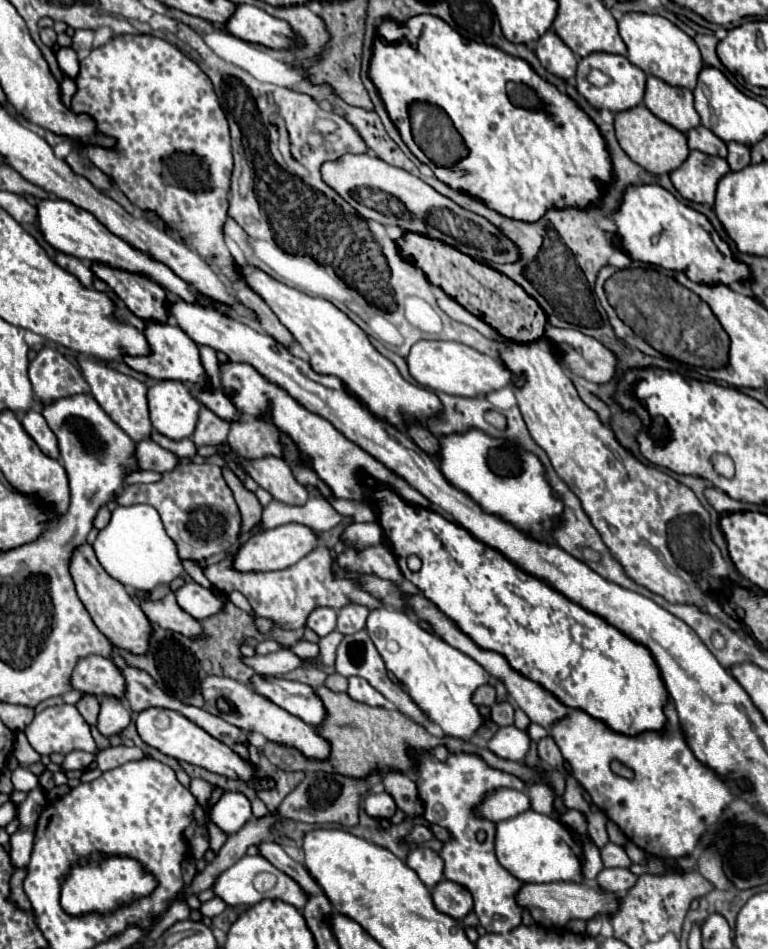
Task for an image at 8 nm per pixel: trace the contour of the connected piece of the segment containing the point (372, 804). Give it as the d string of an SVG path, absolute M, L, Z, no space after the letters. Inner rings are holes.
M383 789L371 793L365 799L365 811L369 817L383 817L383 819L391 819L393 813L397 811L397 805L393 801L393 797L389 793L385 793Z

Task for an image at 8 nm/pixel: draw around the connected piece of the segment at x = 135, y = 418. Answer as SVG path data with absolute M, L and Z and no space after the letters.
M77 357L77 363L79 363L79 369L85 377L85 381L91 385L91 393L95 397L95 401L105 409L105 413L135 441L145 441L145 439L151 439L151 433L153 433L153 425L149 421L149 409L147 409L147 385L129 377L129 375L123 375L119 373L117 369L111 369L111 367L105 367L103 363L97 363L89 357Z

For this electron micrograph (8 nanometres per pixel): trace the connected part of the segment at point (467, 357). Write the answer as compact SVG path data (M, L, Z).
M417 341L411 347L405 361L411 377L421 387L431 391L443 391L461 397L477 397L481 393L487 395L509 385L509 371L503 363L455 341Z

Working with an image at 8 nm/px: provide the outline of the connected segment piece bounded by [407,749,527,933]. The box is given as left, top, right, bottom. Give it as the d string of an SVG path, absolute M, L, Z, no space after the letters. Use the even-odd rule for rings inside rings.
M407 749L409 757L415 761L415 783L419 791L419 799L423 803L423 819L427 823L437 823L445 829L449 829L451 839L443 843L439 855L445 863L443 877L449 881L459 883L465 887L475 901L475 915L479 917L481 927L487 933L509 933L511 929L521 925L521 913L523 909L517 905L517 891L521 889L521 881L515 879L507 869L503 869L495 857L493 849L493 837L495 837L495 823L489 819L481 819L475 815L475 809L483 803L485 795L489 795L495 789L519 789L523 791L527 783L511 773L493 769L485 763L485 759L477 753L449 753L447 761L435 759L433 753L423 751L415 753L413 749ZM477 831L487 831L487 841L477 841ZM493 915L503 915L505 921L495 921Z

